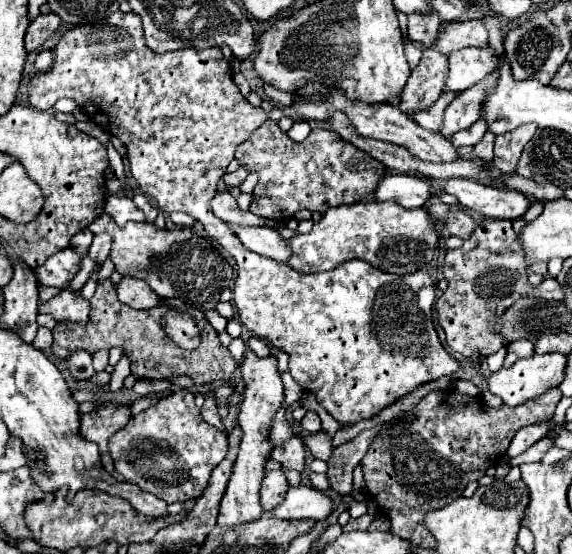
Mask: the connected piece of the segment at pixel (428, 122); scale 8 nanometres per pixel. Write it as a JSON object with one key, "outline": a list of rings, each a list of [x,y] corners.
{"outline":[[[443,93],[435,105],[431,105],[427,111],[421,111],[421,113],[415,113],[411,115],[409,119],[413,119],[415,123],[419,123],[421,127],[429,129],[429,131],[435,131],[439,133],[441,125],[443,125],[443,113],[445,113],[445,107],[457,97],[457,93]]]}

